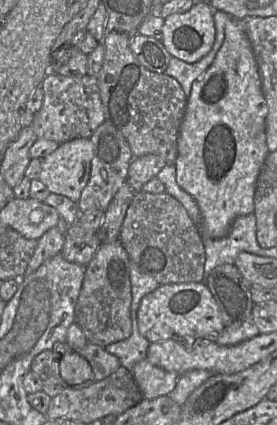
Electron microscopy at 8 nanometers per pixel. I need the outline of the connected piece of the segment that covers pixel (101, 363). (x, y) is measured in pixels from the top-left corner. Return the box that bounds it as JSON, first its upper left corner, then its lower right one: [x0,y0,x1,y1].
[69,343,121,390]

